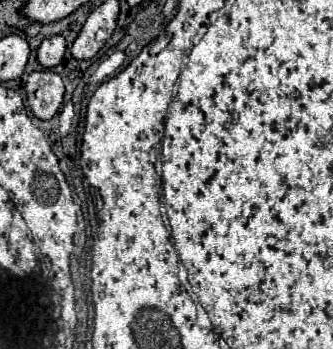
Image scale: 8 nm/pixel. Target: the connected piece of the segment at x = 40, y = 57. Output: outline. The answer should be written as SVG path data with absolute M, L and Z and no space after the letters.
M61 35L45 39L37 49L37 61L43 67L55 67L61 63L65 53L65 39Z

